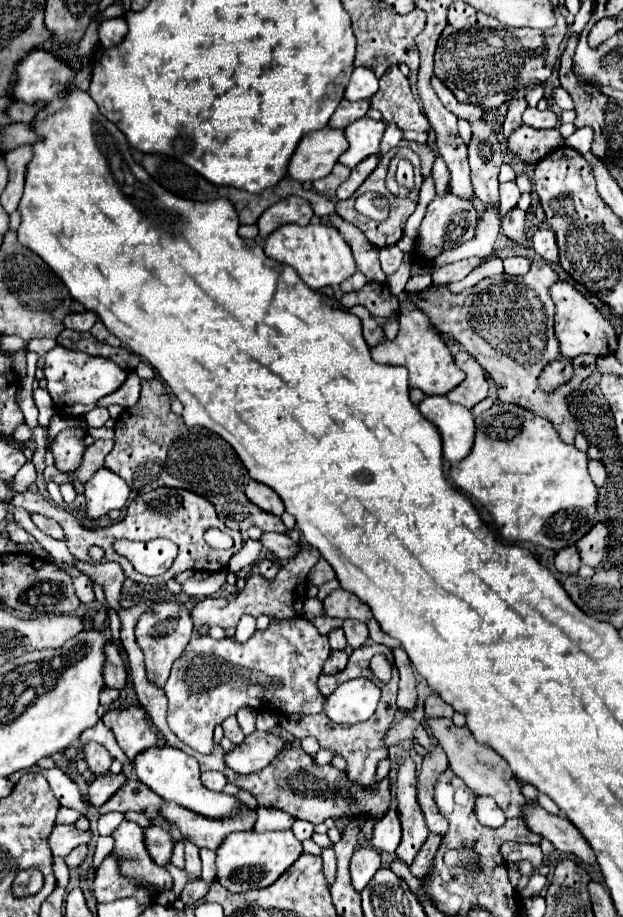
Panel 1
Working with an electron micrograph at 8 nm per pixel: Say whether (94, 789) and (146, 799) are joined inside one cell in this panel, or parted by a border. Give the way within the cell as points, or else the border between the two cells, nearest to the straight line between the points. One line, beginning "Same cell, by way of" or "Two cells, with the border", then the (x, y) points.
Two cells, with the border (100, 809), (128, 781)

